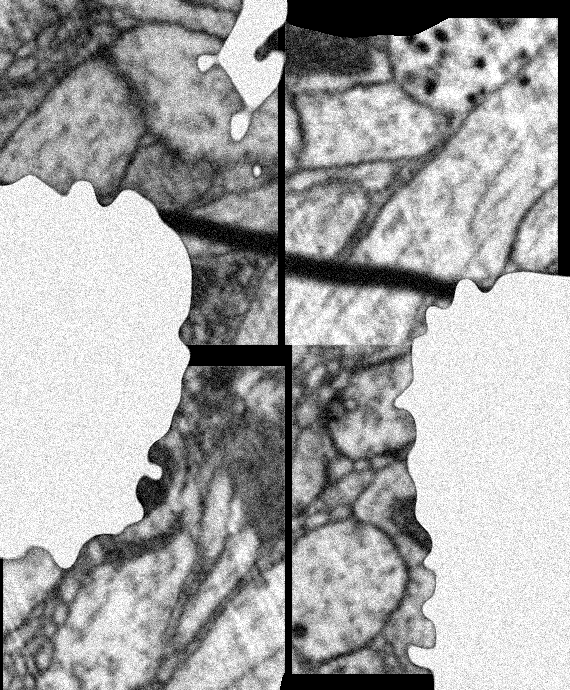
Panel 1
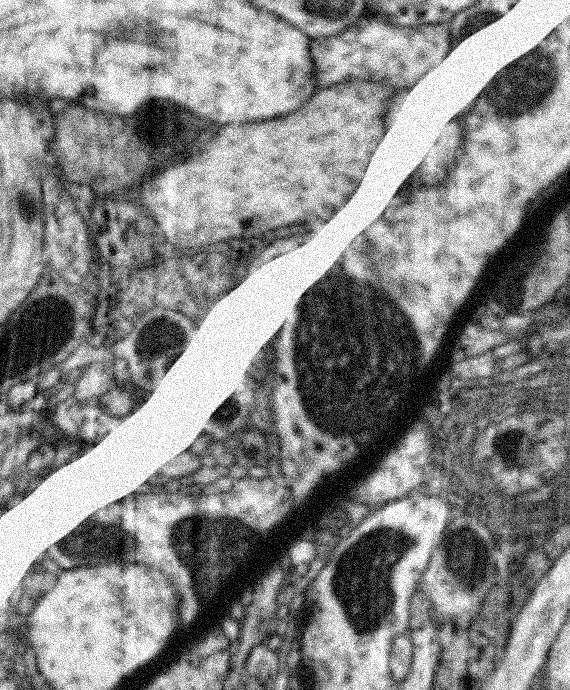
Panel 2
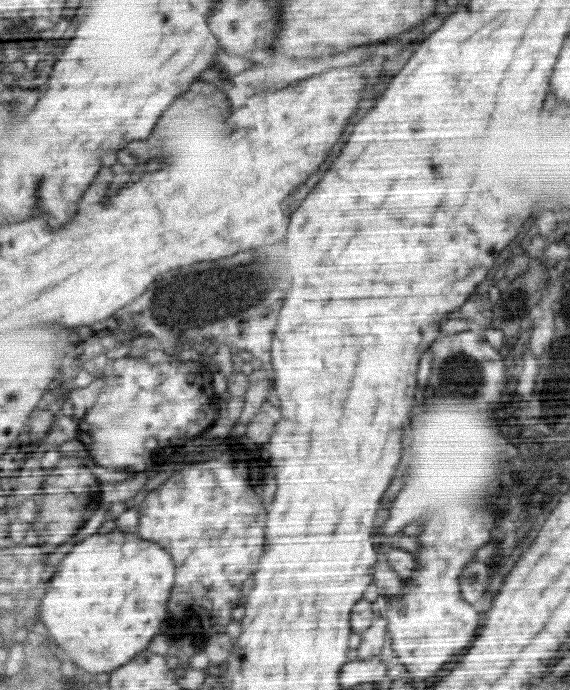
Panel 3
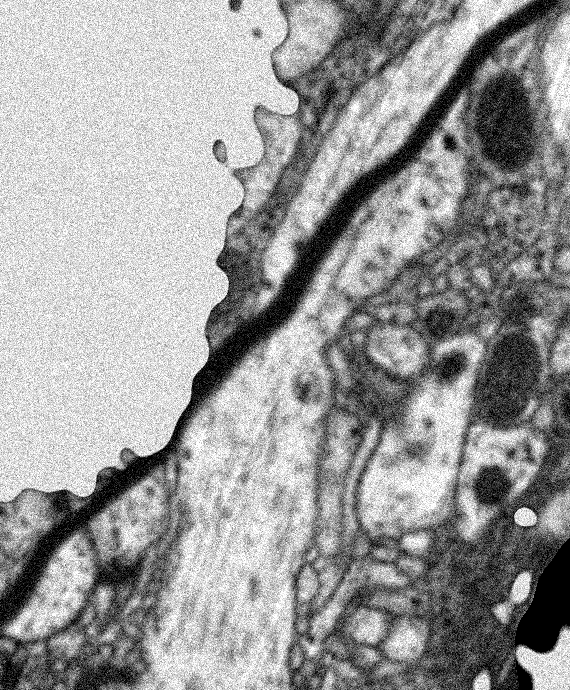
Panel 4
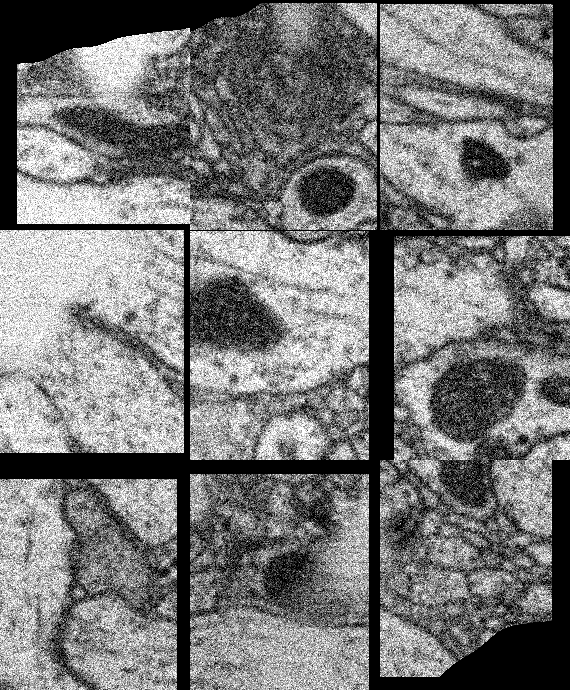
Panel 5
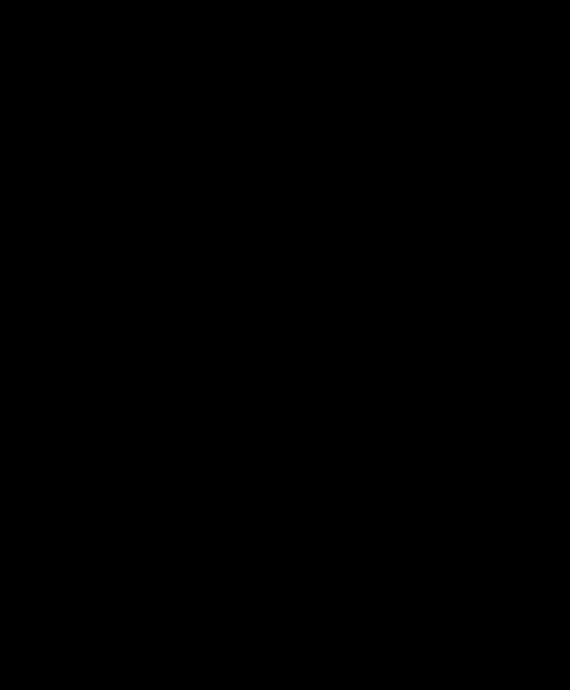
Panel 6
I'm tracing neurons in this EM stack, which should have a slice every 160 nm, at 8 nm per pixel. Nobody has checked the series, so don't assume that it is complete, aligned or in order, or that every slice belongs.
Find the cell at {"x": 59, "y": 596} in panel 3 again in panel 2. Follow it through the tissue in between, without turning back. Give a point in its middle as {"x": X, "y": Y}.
{"x": 107, "y": 628}

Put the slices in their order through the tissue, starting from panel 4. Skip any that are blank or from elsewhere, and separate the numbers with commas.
4, 3, 1, 5, 2

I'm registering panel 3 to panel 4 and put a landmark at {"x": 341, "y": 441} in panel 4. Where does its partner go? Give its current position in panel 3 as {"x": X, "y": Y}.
{"x": 402, "y": 444}

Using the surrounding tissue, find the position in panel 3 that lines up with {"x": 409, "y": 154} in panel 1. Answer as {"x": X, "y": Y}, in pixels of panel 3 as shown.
{"x": 422, "y": 28}

